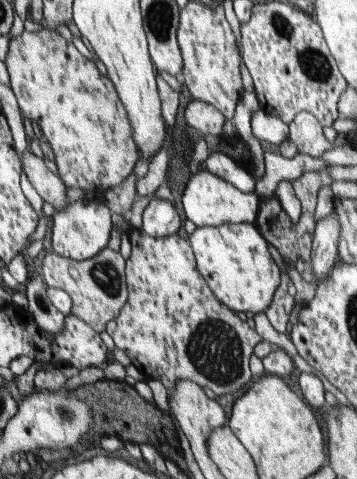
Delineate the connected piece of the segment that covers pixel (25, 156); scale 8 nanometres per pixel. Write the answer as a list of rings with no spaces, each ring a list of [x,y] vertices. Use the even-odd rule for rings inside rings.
[[[25,150],[23,154],[19,154],[19,160],[23,164],[21,166],[23,176],[27,176],[27,180],[37,190],[37,194],[43,198],[43,202],[49,202],[55,208],[63,208],[67,204],[65,184],[63,180],[59,180],[55,174],[51,174],[45,168],[43,158],[37,158],[29,150]]]

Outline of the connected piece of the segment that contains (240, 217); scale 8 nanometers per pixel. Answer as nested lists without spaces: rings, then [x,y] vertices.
[[[263,152],[263,170],[265,170],[265,174],[261,178],[255,178],[255,192],[245,194],[239,188],[235,188],[231,182],[199,168],[187,180],[183,196],[181,196],[181,204],[183,204],[181,216],[183,216],[183,220],[193,222],[195,226],[219,226],[219,224],[225,224],[225,222],[247,222],[247,224],[251,224],[251,222],[255,222],[255,218],[259,214],[259,196],[271,198],[281,180],[291,182],[291,180],[299,178],[303,172],[313,172],[313,170],[323,172],[327,168],[323,166],[321,158],[311,158],[309,154],[295,154],[293,158],[283,160],[279,154]]]

